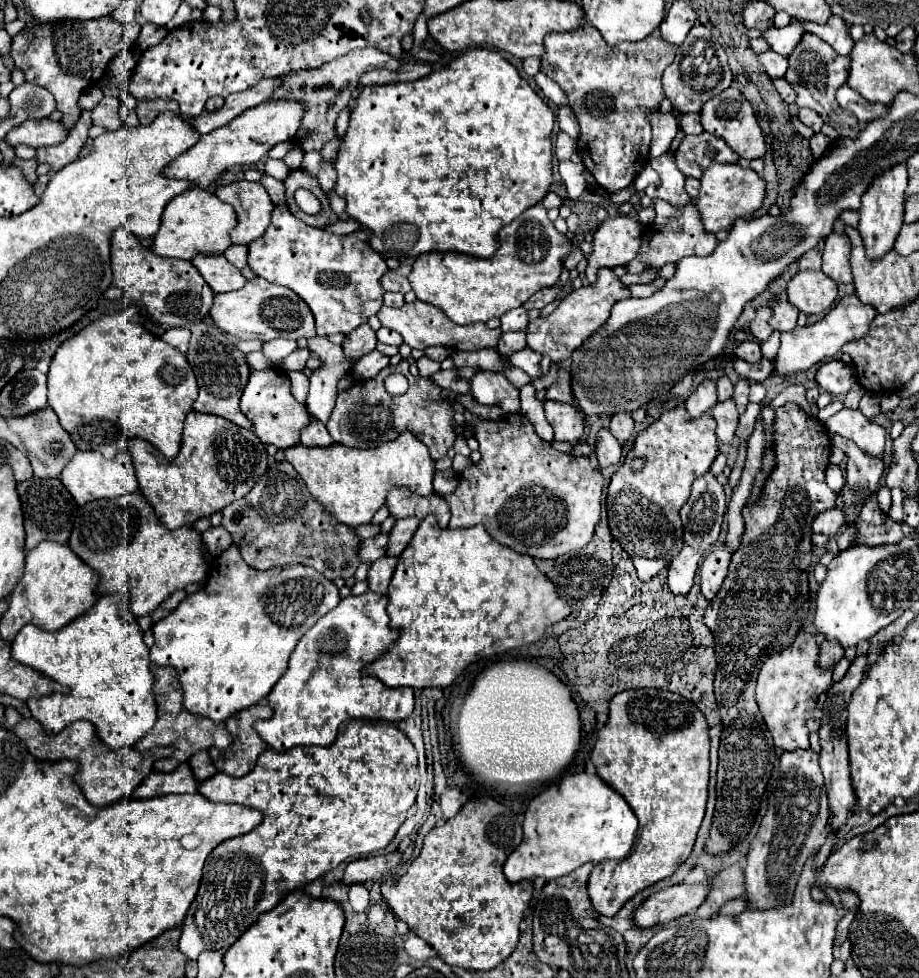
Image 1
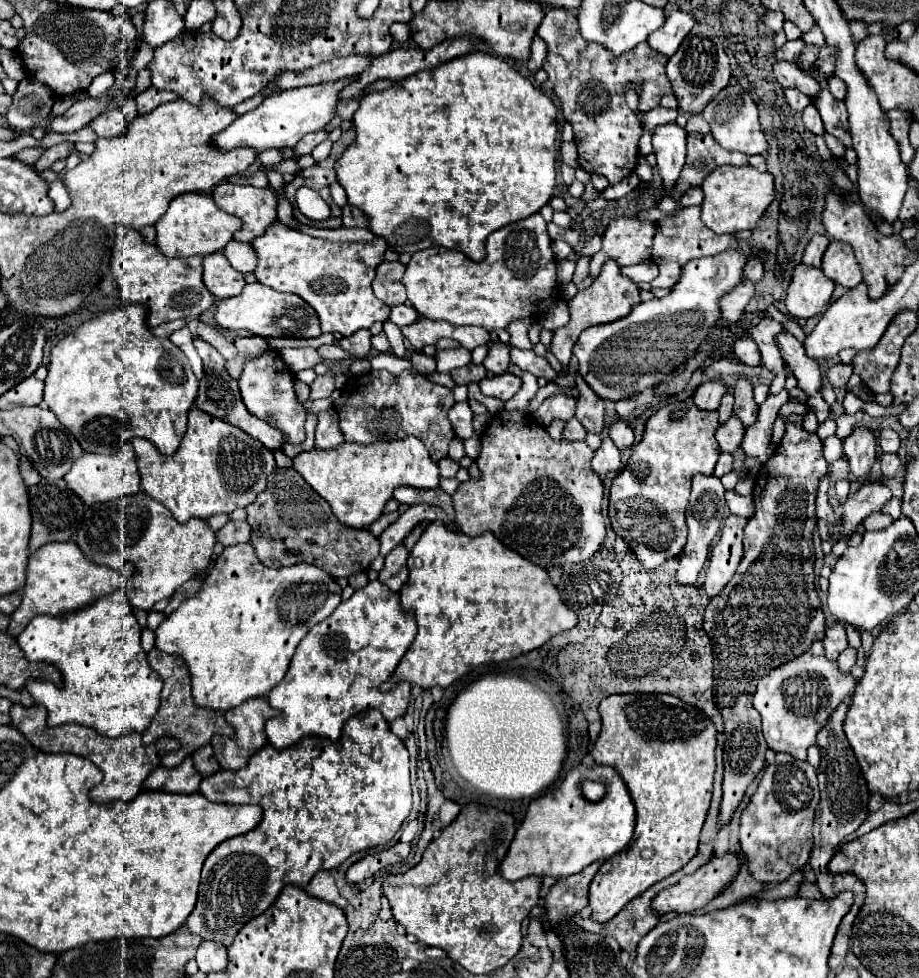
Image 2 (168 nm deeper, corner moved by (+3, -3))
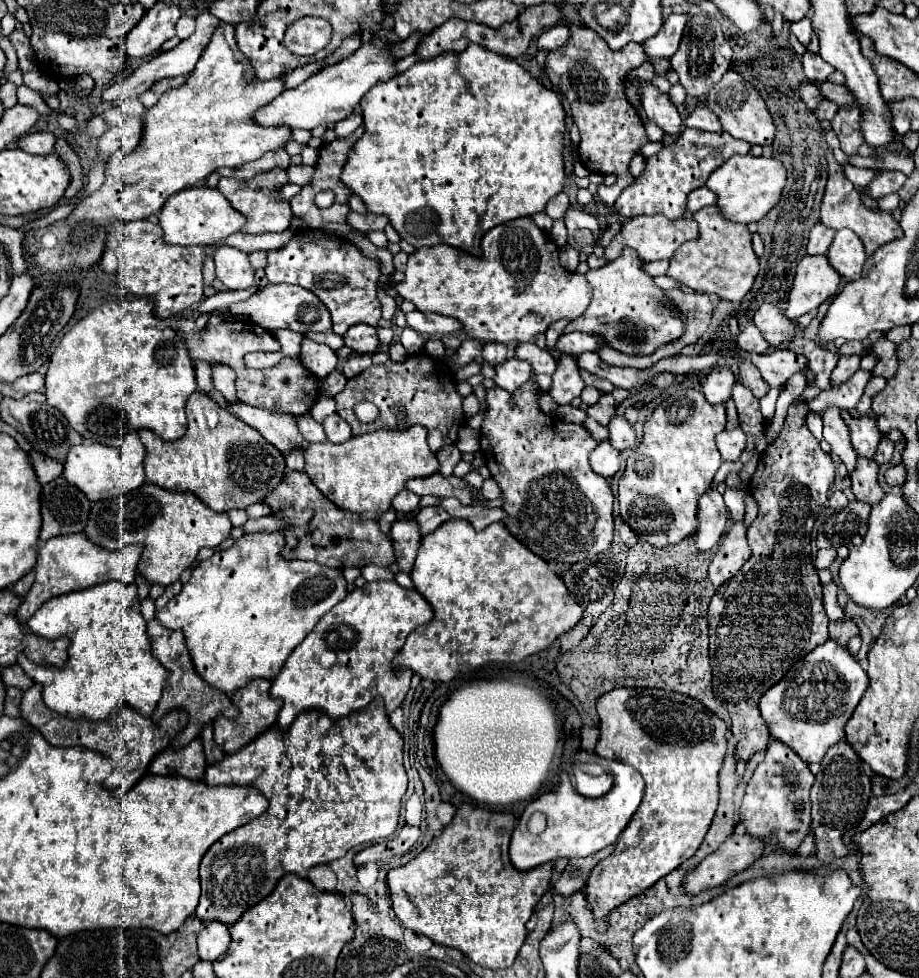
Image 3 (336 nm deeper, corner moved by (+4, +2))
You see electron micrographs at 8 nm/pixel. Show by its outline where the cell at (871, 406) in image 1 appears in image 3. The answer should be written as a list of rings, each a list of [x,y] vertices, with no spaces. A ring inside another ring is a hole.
[[[851,416],[845,422],[851,430],[851,442],[855,452],[863,458],[871,458],[881,440],[881,432],[877,428],[875,416]]]

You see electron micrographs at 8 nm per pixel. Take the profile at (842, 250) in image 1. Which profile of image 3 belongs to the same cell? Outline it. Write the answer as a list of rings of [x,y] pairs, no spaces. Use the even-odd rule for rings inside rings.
[[[843,228],[831,242],[827,258],[841,276],[845,276],[847,280],[859,280],[867,254],[861,238],[853,230]]]

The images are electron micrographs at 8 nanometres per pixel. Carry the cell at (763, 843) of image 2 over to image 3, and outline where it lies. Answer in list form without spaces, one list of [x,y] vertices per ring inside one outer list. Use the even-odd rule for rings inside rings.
[[[771,740],[765,750],[765,760],[757,766],[753,778],[747,784],[741,804],[741,824],[751,836],[775,834],[779,846],[797,850],[811,824],[809,790],[813,786],[813,780],[815,776],[809,772],[809,766],[787,744]]]

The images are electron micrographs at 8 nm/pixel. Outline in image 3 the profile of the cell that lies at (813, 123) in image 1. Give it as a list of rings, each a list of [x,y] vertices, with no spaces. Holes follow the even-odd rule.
[[[823,100],[823,104],[821,104],[819,108],[815,108],[813,112],[817,114],[819,120],[833,120],[833,116],[837,114],[837,110],[839,110],[839,106],[837,106],[835,102],[831,102],[831,100]]]

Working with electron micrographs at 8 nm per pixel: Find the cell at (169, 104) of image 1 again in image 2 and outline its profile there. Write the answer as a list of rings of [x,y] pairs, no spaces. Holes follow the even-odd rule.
[[[150,87],[148,91],[144,91],[136,97],[138,115],[148,115],[154,107],[168,103],[168,101],[176,101],[176,99],[178,99],[178,95],[174,91],[156,91],[154,87]]]

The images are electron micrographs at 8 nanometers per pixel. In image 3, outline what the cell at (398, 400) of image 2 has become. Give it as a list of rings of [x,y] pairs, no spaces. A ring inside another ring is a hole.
[[[413,354],[403,362],[391,362],[387,360],[381,366],[371,366],[359,374],[361,386],[369,388],[359,388],[359,378],[351,378],[345,384],[345,390],[335,396],[337,402],[337,414],[351,426],[353,436],[379,430],[379,428],[393,428],[393,430],[405,430],[413,424],[421,424],[429,430],[427,442],[433,452],[437,452],[441,446],[451,444],[457,440],[457,428],[465,424],[465,414],[463,414],[463,396],[457,392],[457,384],[449,372],[449,368],[441,366],[439,362],[431,360],[425,354]],[[359,400],[369,400],[379,408],[379,418],[371,424],[361,424],[357,422],[353,414],[353,406]]]

